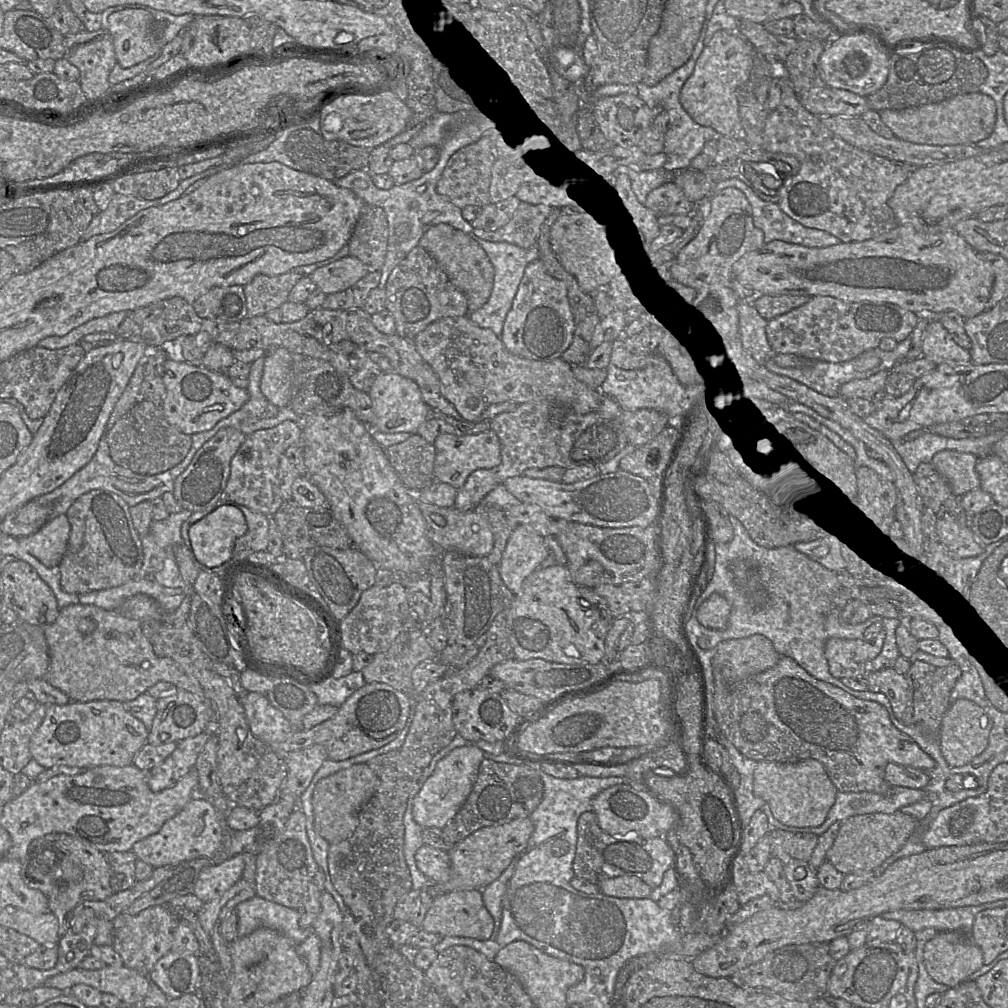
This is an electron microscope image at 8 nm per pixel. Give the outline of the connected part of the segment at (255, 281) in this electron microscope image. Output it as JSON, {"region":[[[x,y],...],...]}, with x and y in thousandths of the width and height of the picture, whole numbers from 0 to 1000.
{"region":[[[296,270],[274,274],[258,272],[242,283],[245,313],[263,313],[286,299],[292,283],[301,275]]]}

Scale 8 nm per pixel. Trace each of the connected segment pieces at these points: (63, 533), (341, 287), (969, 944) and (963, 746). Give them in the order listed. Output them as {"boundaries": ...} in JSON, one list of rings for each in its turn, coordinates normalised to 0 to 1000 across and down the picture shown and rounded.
{"boundaries":[[[[64,510],[50,514],[39,526],[18,533],[22,545],[47,563],[58,562],[67,540],[70,520]]],[[[345,253],[313,267],[309,278],[323,293],[341,289],[366,271],[364,264],[355,256]]],[[[934,924],[917,939],[917,957],[930,975],[946,980],[975,957],[974,942],[955,925]]],[[[959,692],[946,695],[936,713],[933,727],[933,740],[939,757],[955,760],[970,751],[981,739],[985,719],[983,710],[973,699]]]]}

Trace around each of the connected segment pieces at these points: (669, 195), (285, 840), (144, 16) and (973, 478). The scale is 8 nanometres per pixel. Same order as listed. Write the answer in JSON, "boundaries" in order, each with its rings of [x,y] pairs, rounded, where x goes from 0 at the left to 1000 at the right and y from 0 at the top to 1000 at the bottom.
{"boundaries":[[[[667,178],[646,188],[638,203],[651,214],[688,213],[690,204],[681,196]]],[[[293,803],[280,827],[261,845],[254,849],[254,888],[275,897],[296,903],[306,877],[315,864],[304,824],[304,810]]],[[[125,8],[108,16],[108,28],[115,58],[122,67],[129,67],[149,57],[159,54],[158,24],[152,15],[142,8]]],[[[935,446],[930,449],[925,460],[943,482],[944,489],[954,492],[972,483],[972,474],[967,463],[970,453],[964,449],[949,446]]]]}

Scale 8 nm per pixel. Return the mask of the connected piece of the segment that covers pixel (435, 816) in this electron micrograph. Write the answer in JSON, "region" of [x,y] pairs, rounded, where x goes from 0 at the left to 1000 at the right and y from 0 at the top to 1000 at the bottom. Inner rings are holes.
{"region":[[[470,739],[457,740],[446,745],[432,760],[427,771],[411,791],[409,810],[419,821],[439,822],[450,812],[468,785],[480,745]]]}

